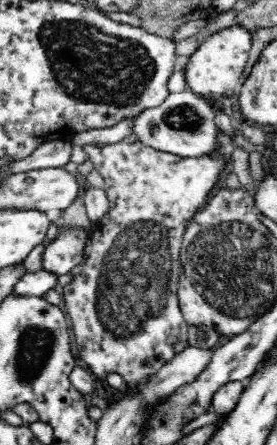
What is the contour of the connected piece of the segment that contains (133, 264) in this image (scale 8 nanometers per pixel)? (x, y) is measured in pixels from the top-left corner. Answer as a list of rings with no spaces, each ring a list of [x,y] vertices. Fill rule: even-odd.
[[[217,128],[217,136],[215,137],[217,137],[217,148],[215,148],[215,152],[203,154],[203,156],[195,156],[193,158],[183,158],[171,153],[155,150],[141,143],[133,133],[123,138],[121,142],[103,146],[93,146],[87,150],[88,158],[94,164],[94,169],[101,174],[104,180],[103,190],[107,193],[107,199],[109,199],[111,208],[109,208],[109,211],[101,220],[92,224],[88,232],[92,247],[91,254],[89,254],[81,273],[73,277],[63,286],[61,294],[65,303],[65,312],[67,312],[71,319],[71,326],[75,333],[75,342],[78,350],[77,355],[79,355],[81,361],[87,364],[87,368],[91,370],[91,374],[93,374],[95,380],[97,379],[99,382],[105,382],[107,376],[115,372],[115,374],[122,376],[126,386],[133,388],[133,386],[137,386],[137,382],[149,380],[151,374],[159,372],[162,366],[165,366],[176,354],[183,352],[183,350],[189,346],[188,338],[190,326],[184,320],[180,312],[177,294],[178,285],[183,281],[183,279],[179,279],[179,276],[183,276],[181,266],[179,266],[182,241],[191,220],[193,220],[193,216],[204,207],[206,198],[220,181],[220,174],[223,174],[223,171],[227,169],[229,162],[231,162],[231,154],[235,146],[233,134],[230,135]]]

